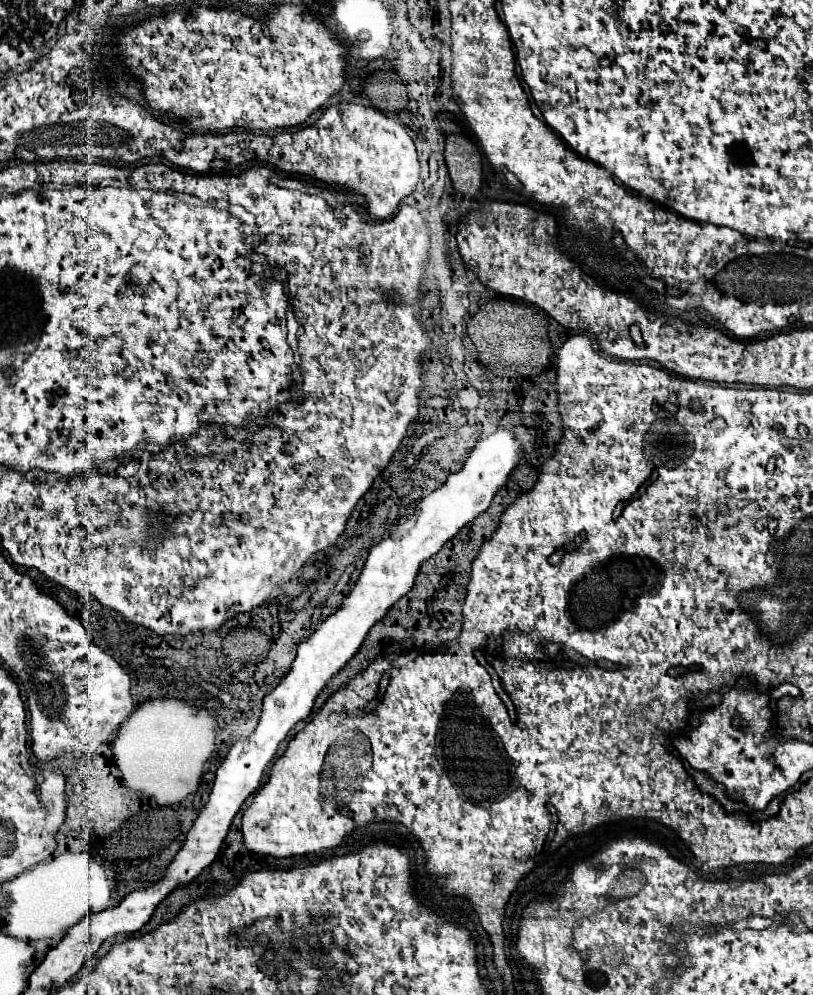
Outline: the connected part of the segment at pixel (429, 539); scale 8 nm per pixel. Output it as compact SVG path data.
M498 429L496 433L482 439L474 447L474 451L470 453L460 471L450 473L440 489L418 501L418 505L406 517L400 519L390 537L382 539L376 547L372 547L360 573L360 579L356 581L350 595L340 603L340 607L332 615L328 615L316 627L316 631L306 641L298 645L298 655L292 663L290 673L280 681L280 685L272 693L264 697L262 715L256 731L248 739L234 743L228 757L218 767L210 799L198 815L192 829L188 831L186 843L170 863L164 879L148 891L134 891L128 897L124 897L124 901L128 901L128 909L112 907L114 935L120 933L118 929L128 929L128 933L140 931L150 921L156 905L172 889L190 883L202 869L206 869L216 859L234 815L240 811L242 803L260 787L264 769L274 759L280 741L298 721L310 715L316 695L322 691L328 679L354 657L370 627L378 623L388 613L388 609L412 589L420 565L426 559L434 557L442 549L442 545L450 541L464 525L468 525L482 511L488 509L496 491L506 485L512 469L522 459L520 447L522 443L514 437L514 431L510 429Z

